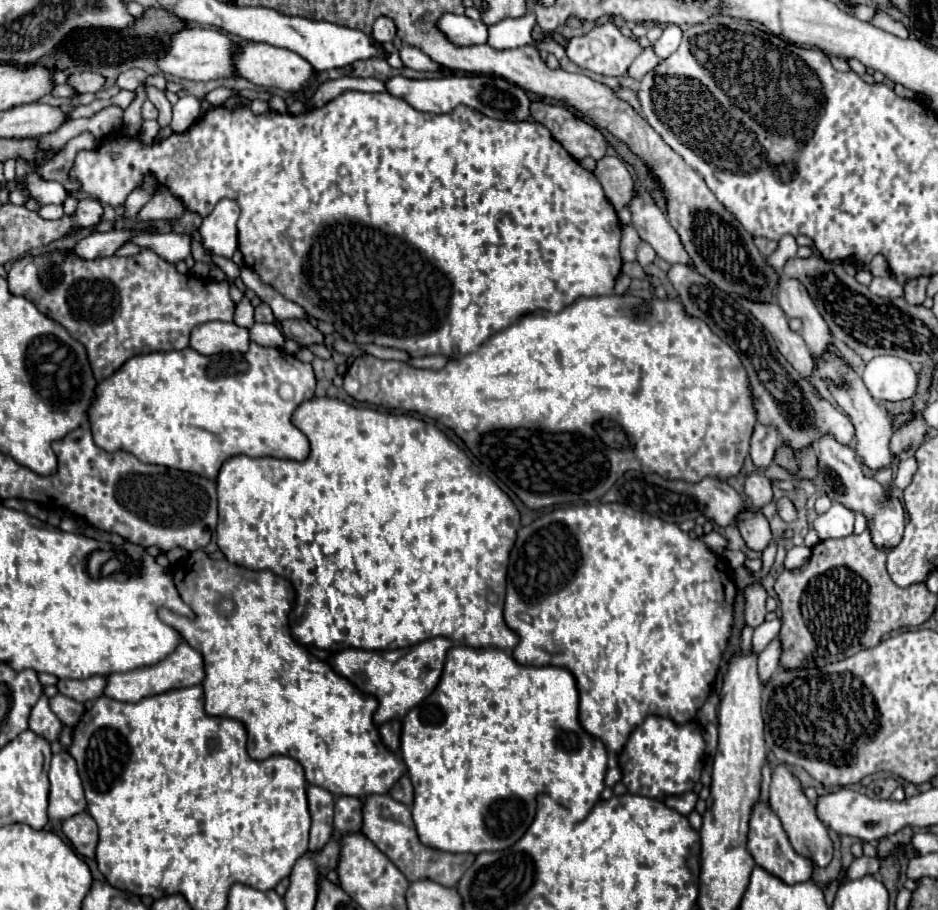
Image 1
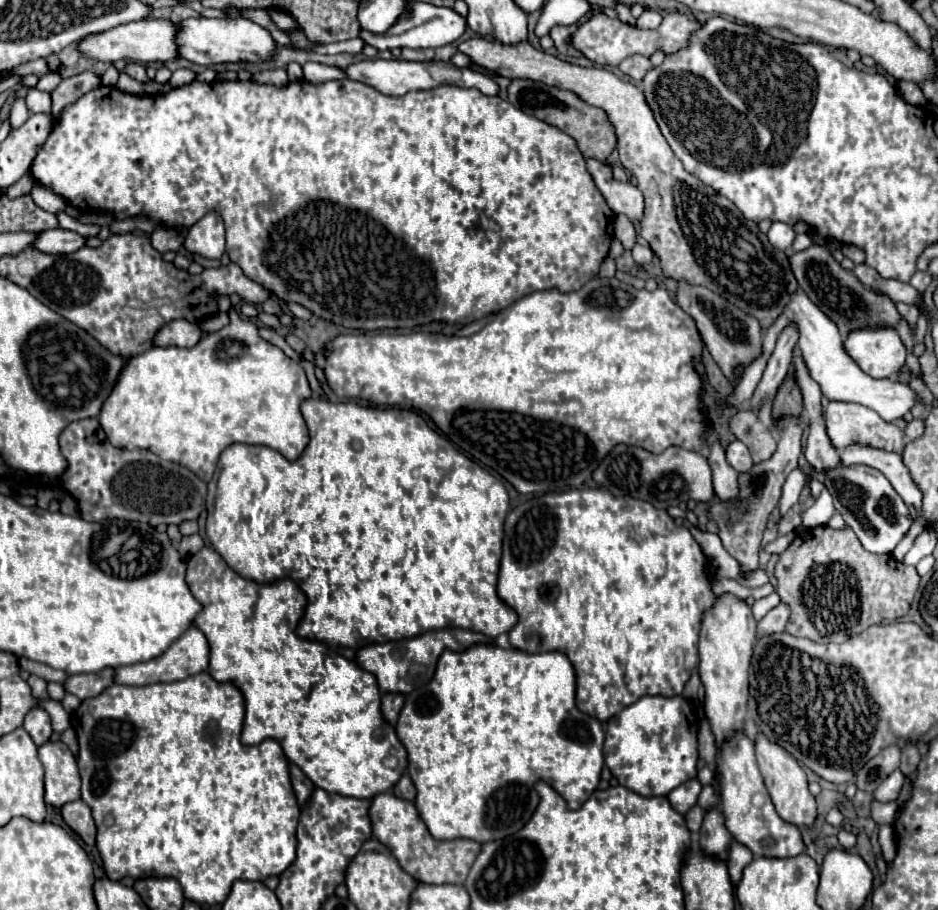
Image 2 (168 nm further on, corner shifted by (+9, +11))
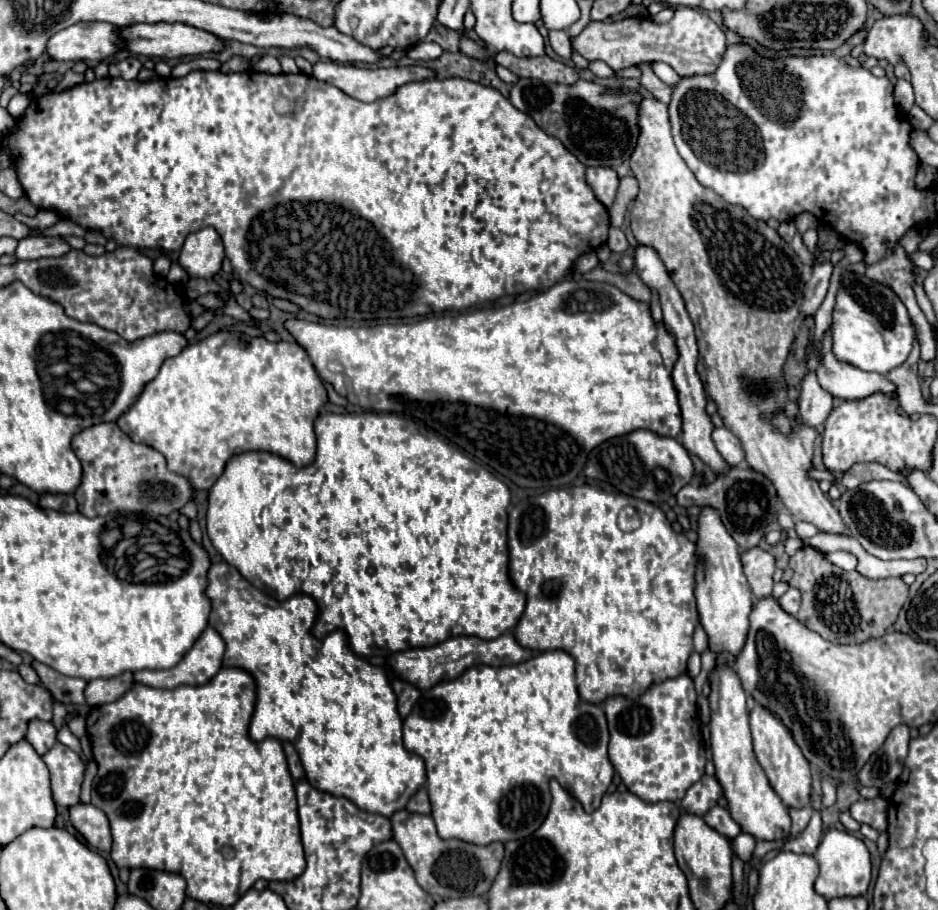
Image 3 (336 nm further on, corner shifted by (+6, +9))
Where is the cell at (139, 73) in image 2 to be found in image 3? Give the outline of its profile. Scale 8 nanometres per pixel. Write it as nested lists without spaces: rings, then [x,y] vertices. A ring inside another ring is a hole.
[[[128,57],[124,61],[118,61],[118,63],[110,65],[110,77],[122,77],[122,79],[130,81],[130,79],[136,79],[140,69],[142,69],[142,63],[134,57]]]

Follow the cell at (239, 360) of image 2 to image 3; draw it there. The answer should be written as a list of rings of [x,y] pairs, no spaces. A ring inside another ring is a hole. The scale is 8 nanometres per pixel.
[[[218,331],[216,335],[210,335],[198,343],[192,343],[188,345],[180,355],[176,357],[170,357],[162,363],[158,375],[148,381],[142,389],[142,393],[138,395],[138,399],[134,401],[134,405],[122,413],[118,419],[116,419],[116,425],[134,441],[134,443],[144,443],[156,451],[160,451],[168,465],[170,465],[170,471],[176,471],[184,477],[188,477],[194,485],[194,489],[198,491],[206,491],[214,485],[214,481],[222,475],[224,471],[224,465],[226,461],[234,455],[234,453],[242,453],[242,451],[270,451],[270,453],[276,453],[288,461],[292,461],[296,467],[306,467],[308,463],[314,461],[314,453],[316,453],[316,439],[314,439],[314,419],[320,411],[320,407],[328,401],[326,397],[326,389],[322,385],[322,379],[316,375],[306,351],[298,345],[298,343],[286,343],[286,341],[280,341],[280,343],[270,343],[266,341],[264,337],[248,337],[246,333],[240,333],[240,331]]]

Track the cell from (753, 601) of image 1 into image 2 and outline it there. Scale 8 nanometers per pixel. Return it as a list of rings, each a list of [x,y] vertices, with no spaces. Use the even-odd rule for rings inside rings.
[[[803,415],[791,417],[787,421],[787,427],[777,443],[777,451],[769,461],[751,467],[747,473],[739,473],[737,497],[729,501],[709,501],[707,515],[711,521],[717,523],[719,539],[723,541],[723,547],[741,563],[743,571],[753,571],[757,567],[757,553],[761,547],[765,525],[769,521],[771,511],[781,499],[781,487],[787,475],[797,467],[797,459],[801,455],[801,443],[803,443]]]

